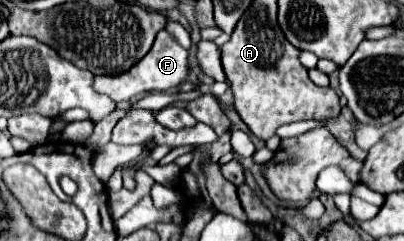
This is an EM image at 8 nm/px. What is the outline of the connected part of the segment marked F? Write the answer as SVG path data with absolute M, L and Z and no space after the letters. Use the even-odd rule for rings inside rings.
M162 29L154 41L152 51L148 51L146 59L138 63L138 67L132 67L126 71L126 75L114 75L114 77L96 77L94 79L94 89L98 93L106 93L112 97L116 103L120 101L130 101L136 95L144 95L150 91L168 91L172 87L178 87L182 81L186 81L190 73L190 63L188 63L188 51L166 31Z

